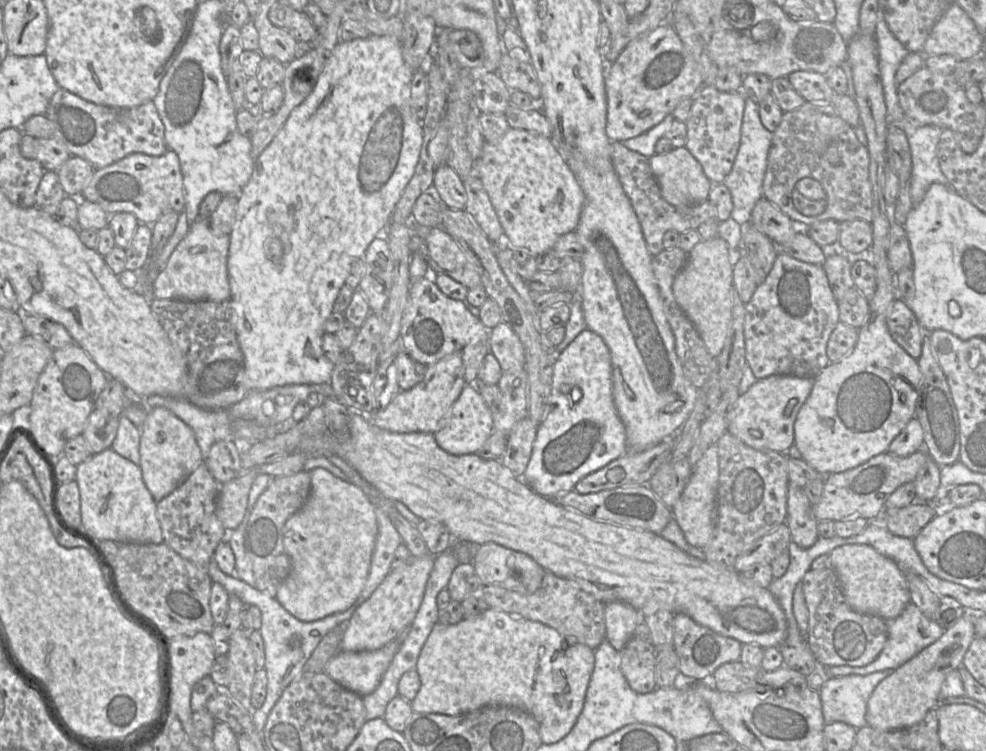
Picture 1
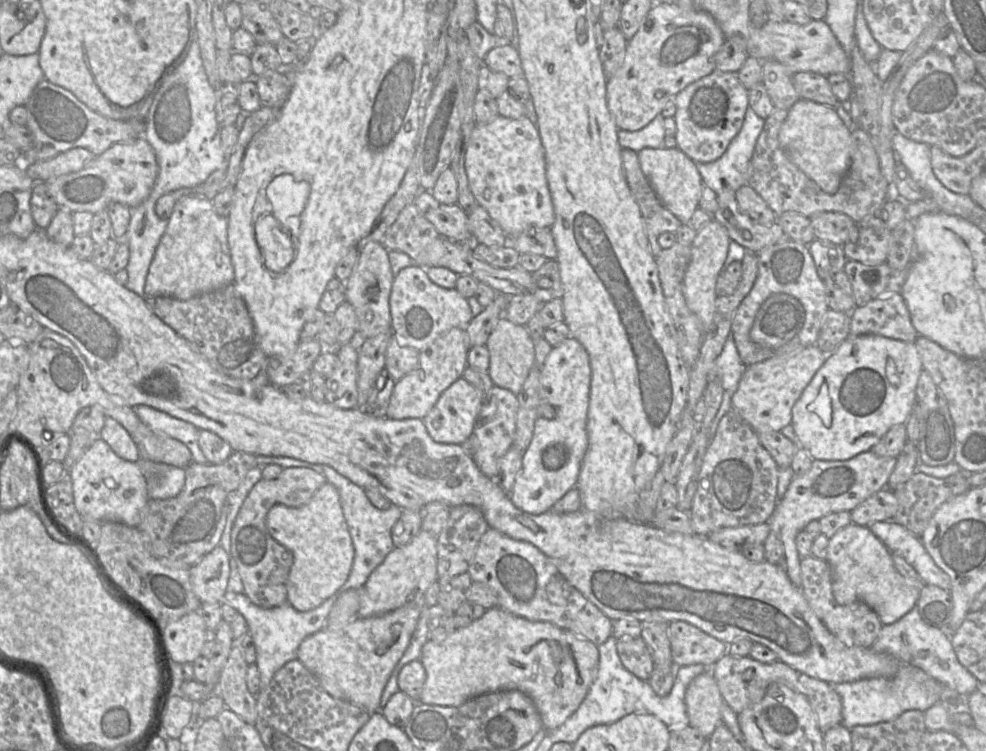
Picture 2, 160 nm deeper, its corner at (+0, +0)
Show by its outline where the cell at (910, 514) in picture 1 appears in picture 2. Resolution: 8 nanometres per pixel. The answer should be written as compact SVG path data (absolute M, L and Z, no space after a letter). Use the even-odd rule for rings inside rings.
M885 487L856 506L850 515L853 523L868 526L873 522L892 520L897 510L897 498Z

